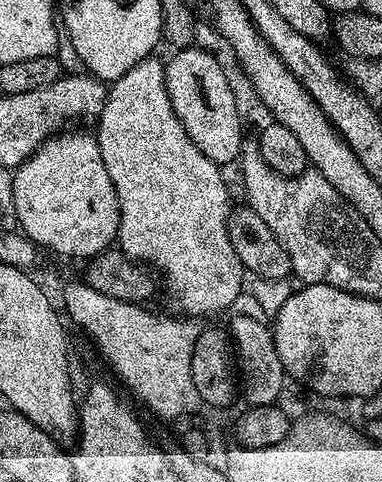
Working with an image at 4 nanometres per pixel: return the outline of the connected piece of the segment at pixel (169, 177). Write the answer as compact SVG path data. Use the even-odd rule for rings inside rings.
M149 58L138 62L138 66L126 70L126 74L122 74L122 78L111 81L108 97L98 117L100 125L94 128L94 135L100 147L102 162L106 166L106 174L110 174L110 182L114 182L116 187L116 197L120 207L120 230L118 233L120 251L126 253L131 260L138 260L142 264L149 265L159 273L162 277L163 287L164 284L168 287L168 300L172 303L173 309L171 308L171 311L173 313L184 318L205 318L204 316L212 316L215 312L226 311L239 298L240 291L243 288L245 291L246 288L246 280L244 284L246 273L238 254L234 254L234 246L230 246L230 234L228 233L230 203L228 204L228 188L224 185L223 174L220 173L223 172L221 165L206 158L206 154L202 154L202 150L198 150L198 146L194 146L194 142L190 142L190 134L186 134L182 122L178 122L178 114L174 114L174 106L170 106L170 98L166 94L165 61L156 59Z

